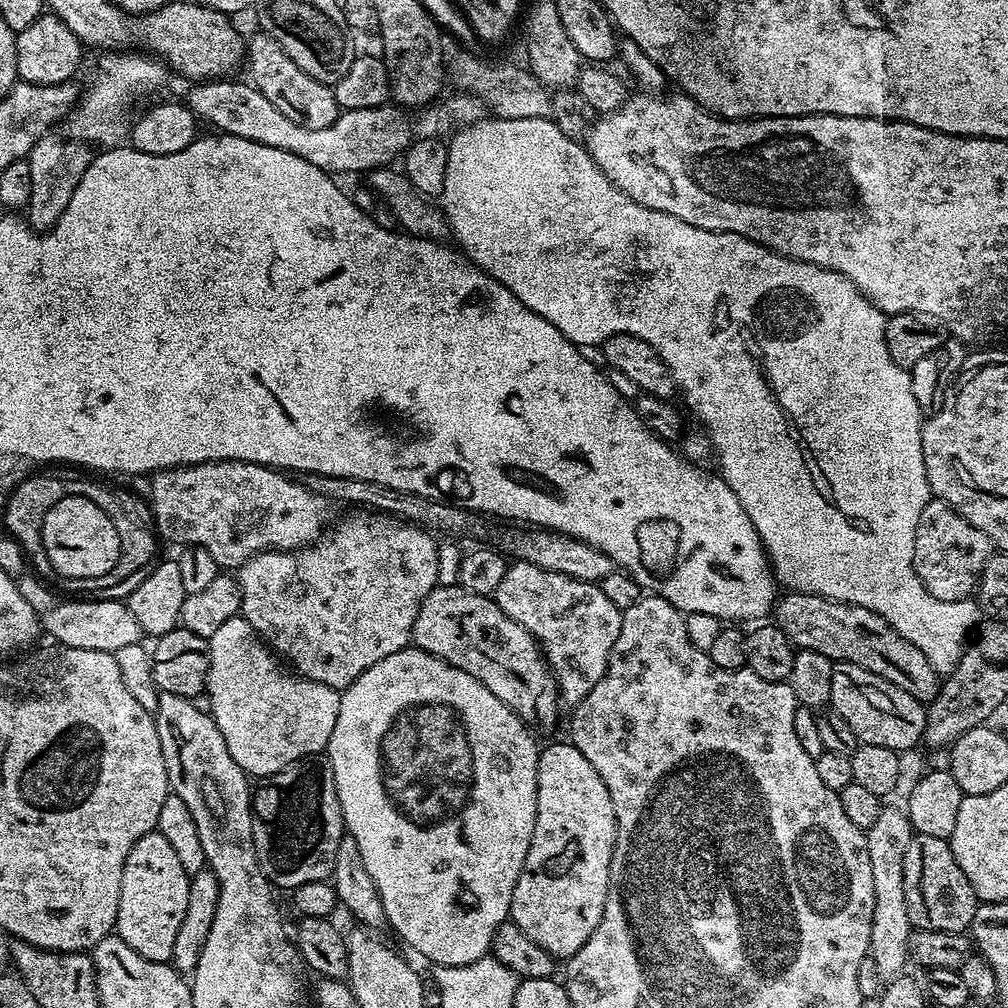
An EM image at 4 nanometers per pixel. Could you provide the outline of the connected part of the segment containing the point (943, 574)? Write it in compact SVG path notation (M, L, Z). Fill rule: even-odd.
M931 499L926 510L922 510L922 518L918 518L918 530L914 534L914 566L922 586L934 598L942 602L967 600L975 593L982 570L986 562L994 555L992 539L978 526L970 526L966 518L962 518L949 508L943 500Z

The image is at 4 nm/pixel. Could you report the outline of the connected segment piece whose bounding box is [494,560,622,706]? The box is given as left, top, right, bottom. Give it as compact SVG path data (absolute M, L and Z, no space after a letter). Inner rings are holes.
M525 560L509 563L494 599L509 618L518 622L518 626L525 628L536 639L556 678L561 701L568 706L580 704L582 698L586 698L586 694L590 694L590 690L594 690L594 686L598 686L606 674L608 659L622 626L621 608L614 606L614 602L602 594L599 584L578 582L578 578L542 570L542 566L534 566Z

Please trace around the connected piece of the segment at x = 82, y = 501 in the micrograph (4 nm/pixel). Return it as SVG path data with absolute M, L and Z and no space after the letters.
M66 496L44 516L42 542L57 577L67 579L108 576L110 566L118 562L120 543L114 522L106 518L94 502L82 496Z

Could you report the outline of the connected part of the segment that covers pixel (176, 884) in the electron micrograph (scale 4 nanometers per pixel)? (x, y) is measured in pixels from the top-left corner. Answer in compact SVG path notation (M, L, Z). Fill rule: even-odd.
M153 830L138 838L122 870L122 894L118 898L115 935L120 936L126 946L138 950L142 958L150 958L154 962L171 961L174 954L174 937L178 934L178 926L182 926L182 918L186 918L186 898L190 894L189 879L186 870L182 870L178 857L174 855L170 842L166 842L160 832Z

